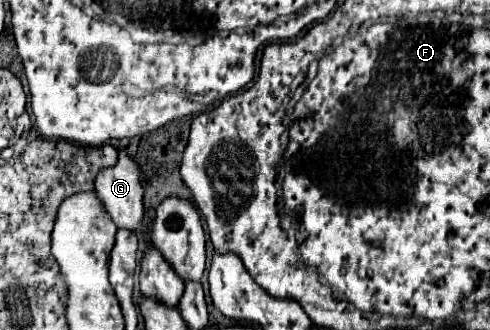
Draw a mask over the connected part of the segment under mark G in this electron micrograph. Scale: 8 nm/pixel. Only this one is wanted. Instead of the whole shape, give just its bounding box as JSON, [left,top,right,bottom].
[96,150,144,230]

